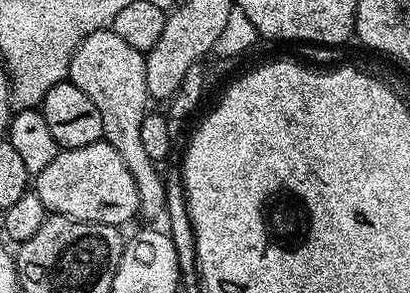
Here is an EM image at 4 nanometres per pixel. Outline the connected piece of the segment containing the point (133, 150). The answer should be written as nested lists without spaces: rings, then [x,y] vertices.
[[[107,28],[92,32],[92,36],[74,49],[68,80],[76,84],[76,88],[80,88],[80,92],[84,92],[100,111],[100,120],[104,120],[104,141],[120,152],[120,160],[128,164],[128,172],[132,172],[132,180],[136,180],[141,213],[161,215],[166,208],[166,183],[163,175],[158,175],[159,167],[150,159],[140,141],[140,124],[144,124],[144,116],[148,112],[146,102],[151,101],[148,84],[144,80],[145,71],[143,51],[132,48],[132,44],[120,40],[113,29]]]

